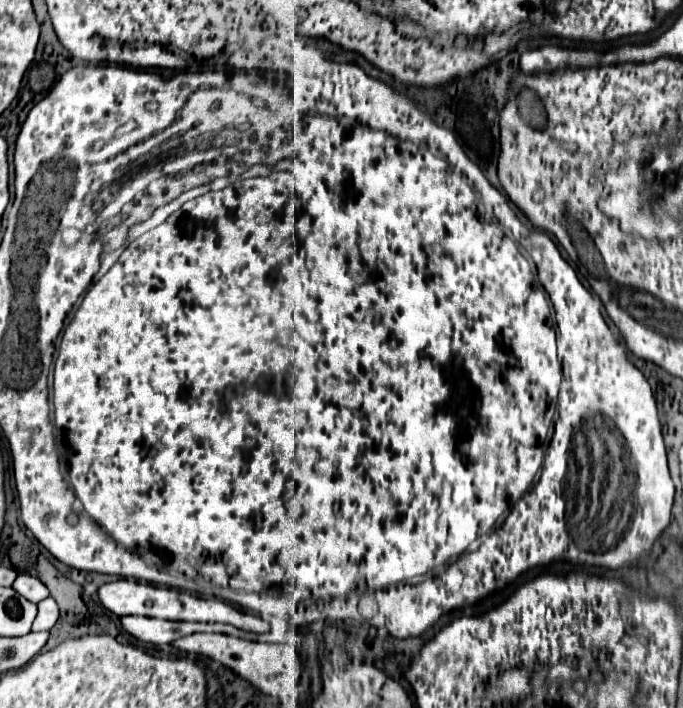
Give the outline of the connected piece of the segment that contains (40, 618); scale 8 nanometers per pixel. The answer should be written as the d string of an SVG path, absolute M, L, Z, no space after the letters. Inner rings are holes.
M46 598L38 604L38 616L34 620L34 626L32 630L38 632L38 630L50 630L56 622L58 622L58 616L60 616L60 610L58 610L58 604L54 598Z

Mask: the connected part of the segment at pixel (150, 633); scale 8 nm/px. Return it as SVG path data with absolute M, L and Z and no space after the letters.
M124 616L122 626L138 640L152 642L152 644L170 644L194 632L220 632L220 634L230 634L244 640L260 642L258 634L234 628L230 624L194 624L194 622L170 622L170 620L146 618L146 616Z

